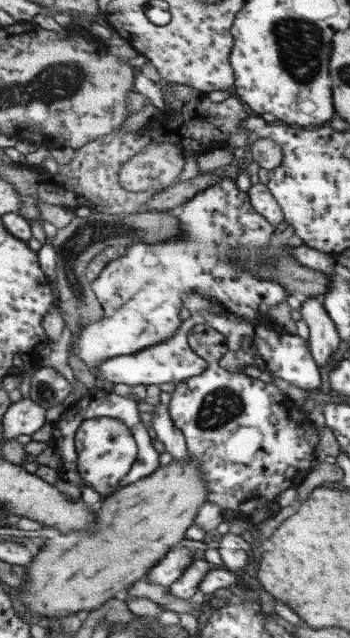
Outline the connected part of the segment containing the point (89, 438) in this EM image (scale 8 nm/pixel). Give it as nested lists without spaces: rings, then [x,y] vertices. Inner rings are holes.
[[[96,417],[85,420],[77,431],[76,450],[78,470],[82,481],[101,496],[101,501],[113,496],[121,487],[120,483],[130,475],[138,462],[138,442],[129,426],[114,417]]]

